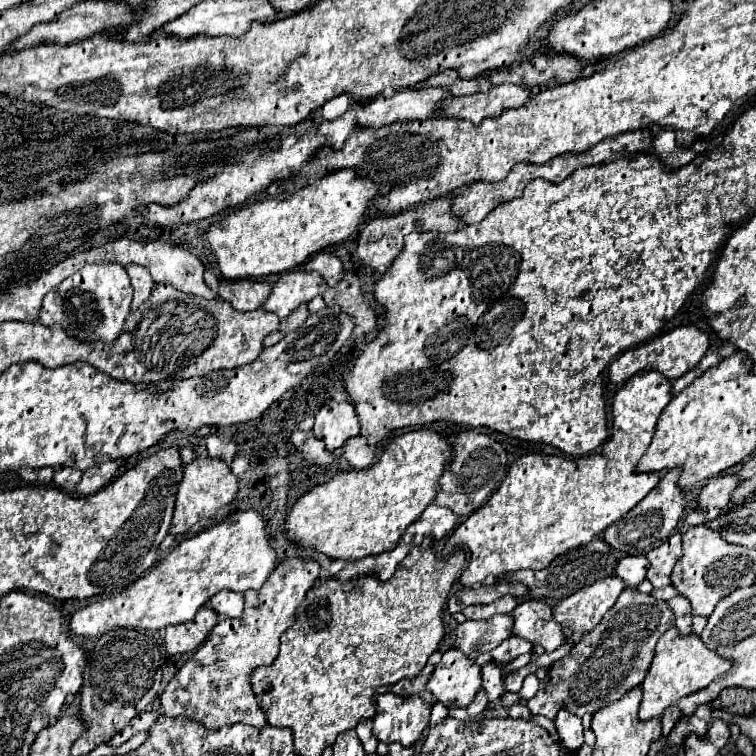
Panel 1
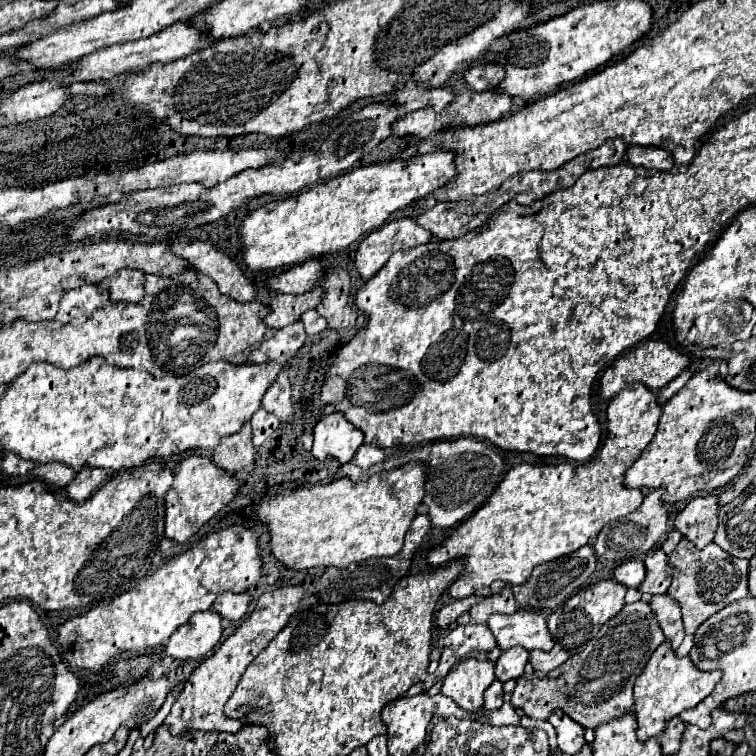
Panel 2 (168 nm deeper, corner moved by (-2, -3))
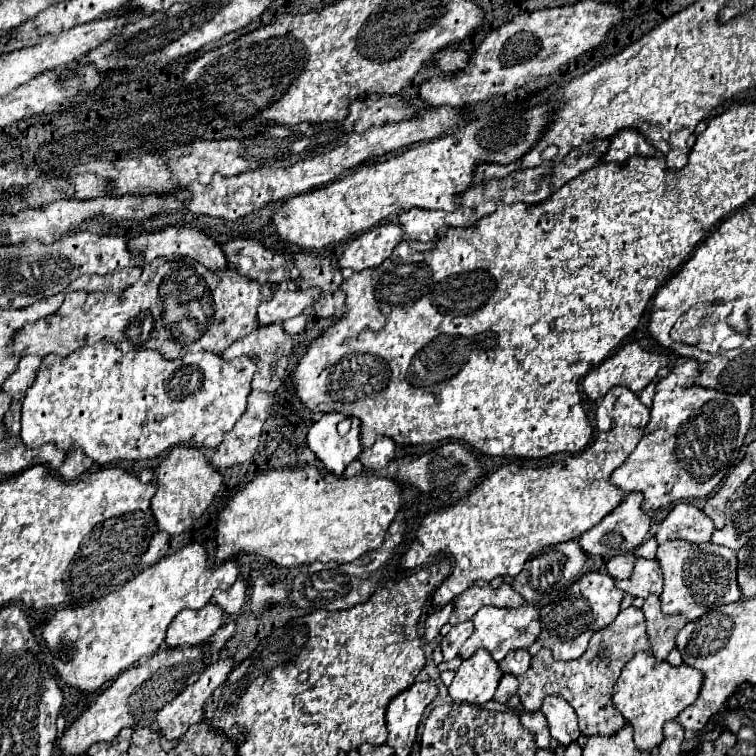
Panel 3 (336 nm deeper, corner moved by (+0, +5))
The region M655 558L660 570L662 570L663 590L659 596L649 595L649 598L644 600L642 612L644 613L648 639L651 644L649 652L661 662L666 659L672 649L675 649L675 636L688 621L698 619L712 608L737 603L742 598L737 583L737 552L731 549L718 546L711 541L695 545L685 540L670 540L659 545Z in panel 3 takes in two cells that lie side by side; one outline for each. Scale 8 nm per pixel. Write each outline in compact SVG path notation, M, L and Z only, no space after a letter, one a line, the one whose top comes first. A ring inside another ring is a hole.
M670 540L659 545L655 555L663 576L663 590L659 595L661 611L665 615L684 614L688 621L698 619L712 608L737 603L741 600L740 588L737 583L737 552L718 546L711 541L699 545L685 540Z
M649 595L644 600L642 612L651 644L649 652L661 662L675 649L675 636L688 623L688 619L684 614L665 615L661 611L660 597L657 595Z

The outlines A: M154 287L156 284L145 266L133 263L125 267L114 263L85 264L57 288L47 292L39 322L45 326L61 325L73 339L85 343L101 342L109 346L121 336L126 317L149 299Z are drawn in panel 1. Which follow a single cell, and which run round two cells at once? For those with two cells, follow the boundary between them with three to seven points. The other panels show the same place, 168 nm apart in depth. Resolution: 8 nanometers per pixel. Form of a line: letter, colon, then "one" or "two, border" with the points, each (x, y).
A: two, border (125, 267), (132, 287), (131, 310)

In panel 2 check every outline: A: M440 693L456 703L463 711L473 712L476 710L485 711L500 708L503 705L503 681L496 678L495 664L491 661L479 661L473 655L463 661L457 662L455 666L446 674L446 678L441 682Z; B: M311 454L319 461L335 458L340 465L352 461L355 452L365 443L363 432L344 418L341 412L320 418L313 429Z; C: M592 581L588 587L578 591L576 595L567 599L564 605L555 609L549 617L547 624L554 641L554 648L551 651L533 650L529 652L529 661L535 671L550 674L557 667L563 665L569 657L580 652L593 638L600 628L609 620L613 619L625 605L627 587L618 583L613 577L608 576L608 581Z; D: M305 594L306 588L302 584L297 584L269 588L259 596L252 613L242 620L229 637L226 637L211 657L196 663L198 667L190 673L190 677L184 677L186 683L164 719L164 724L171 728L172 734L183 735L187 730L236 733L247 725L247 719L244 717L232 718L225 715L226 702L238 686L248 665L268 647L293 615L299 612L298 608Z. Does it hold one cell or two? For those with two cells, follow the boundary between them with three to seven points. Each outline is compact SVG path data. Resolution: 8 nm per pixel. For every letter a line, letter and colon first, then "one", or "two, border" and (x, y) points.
A: two, border (497, 678), (482, 693), (482, 710)
B: one
C: one
D: one

